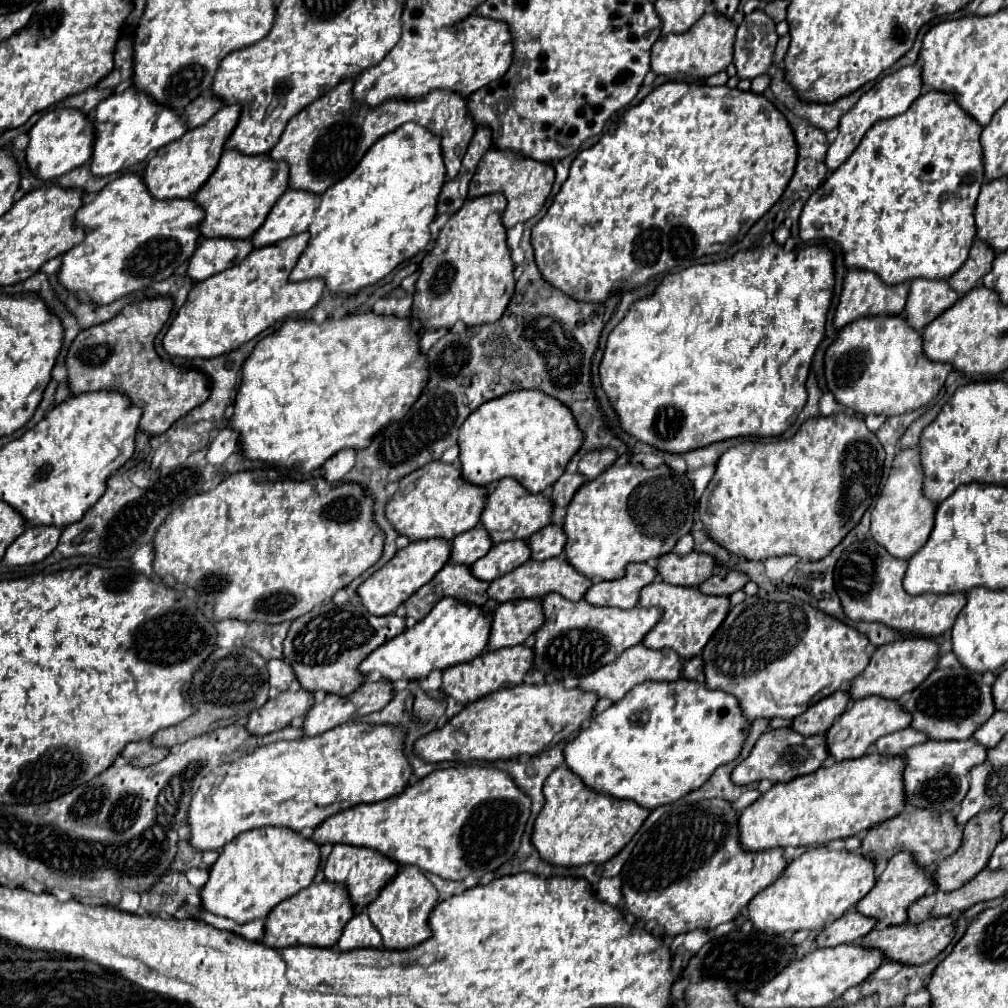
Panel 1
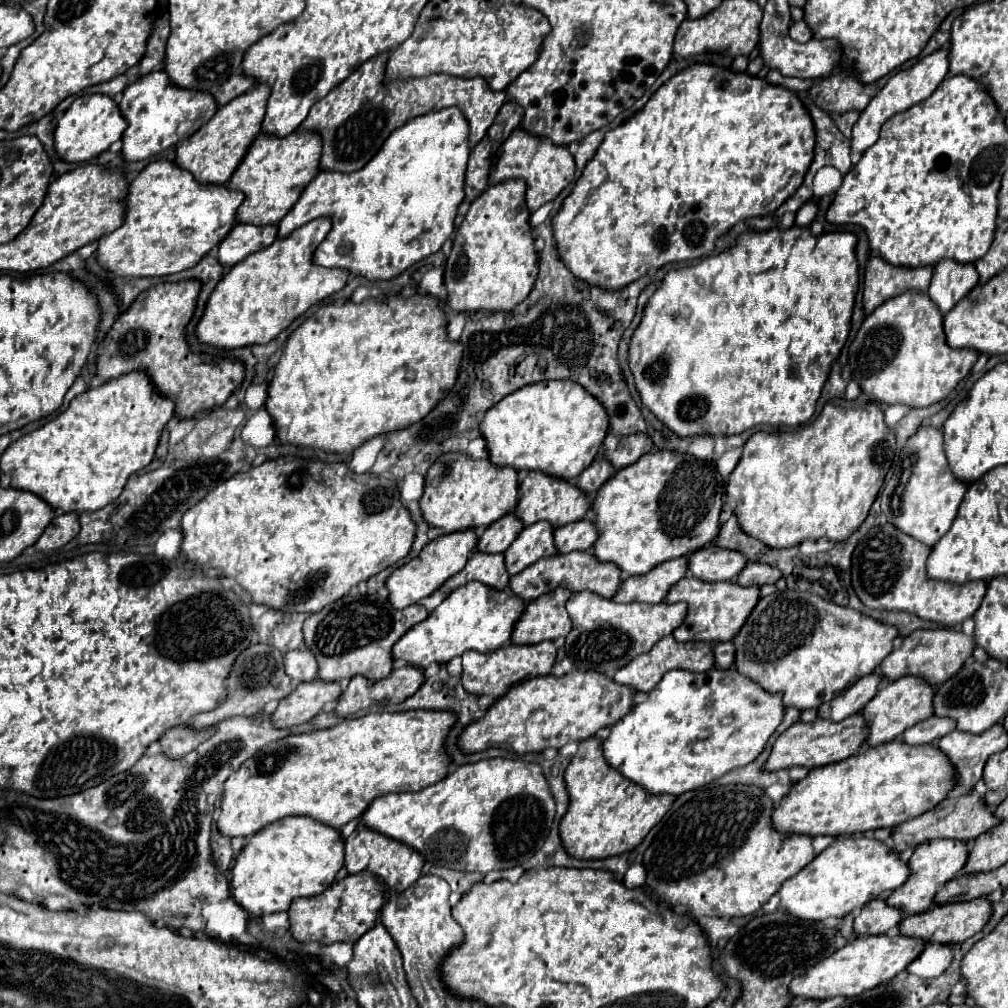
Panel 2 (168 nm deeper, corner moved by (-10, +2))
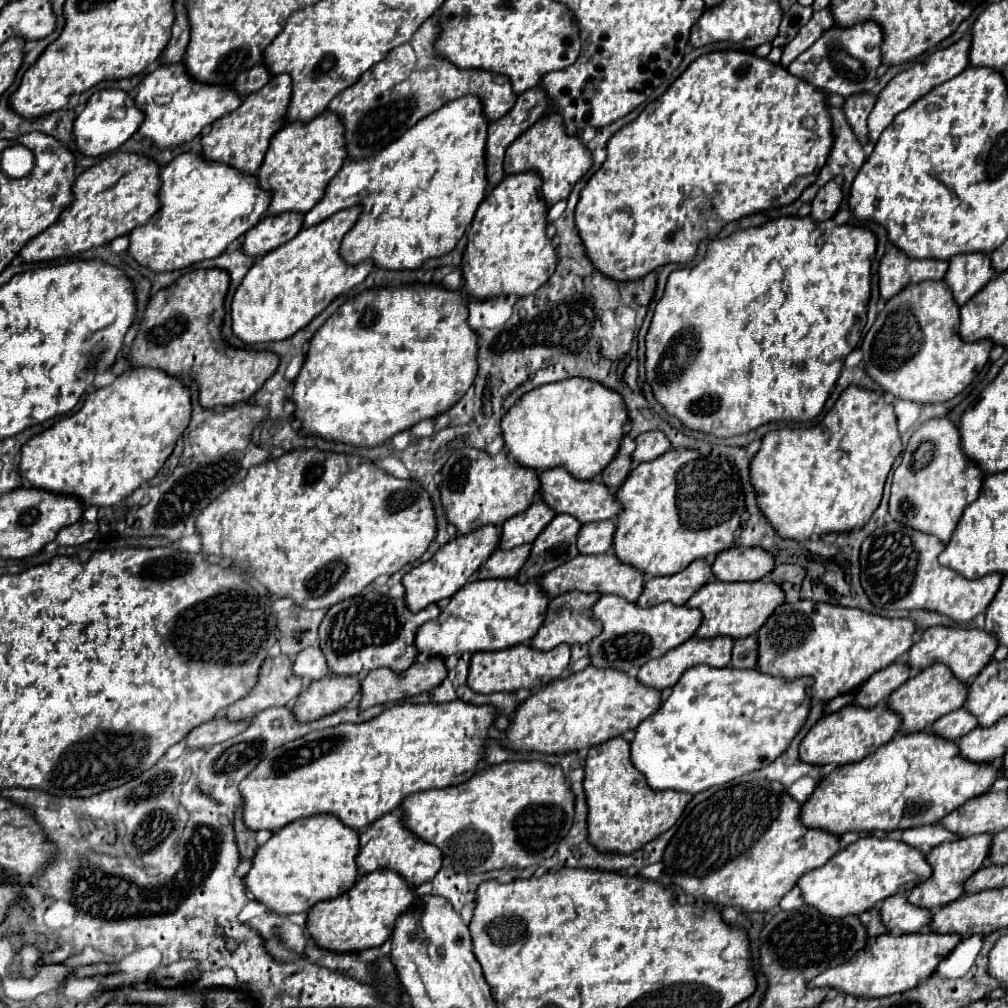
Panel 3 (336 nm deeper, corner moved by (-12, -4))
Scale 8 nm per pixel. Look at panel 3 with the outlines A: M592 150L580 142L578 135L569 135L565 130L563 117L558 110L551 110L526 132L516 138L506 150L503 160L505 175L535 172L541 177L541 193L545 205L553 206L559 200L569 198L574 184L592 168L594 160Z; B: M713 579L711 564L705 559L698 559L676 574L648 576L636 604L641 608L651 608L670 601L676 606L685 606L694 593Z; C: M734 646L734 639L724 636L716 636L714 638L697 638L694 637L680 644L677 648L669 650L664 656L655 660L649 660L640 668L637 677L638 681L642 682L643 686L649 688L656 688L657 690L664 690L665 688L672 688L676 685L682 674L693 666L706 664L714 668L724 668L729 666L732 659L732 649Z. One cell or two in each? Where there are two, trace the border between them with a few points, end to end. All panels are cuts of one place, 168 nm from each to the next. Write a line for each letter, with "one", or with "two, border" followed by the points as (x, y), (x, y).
A: one
B: one
C: one

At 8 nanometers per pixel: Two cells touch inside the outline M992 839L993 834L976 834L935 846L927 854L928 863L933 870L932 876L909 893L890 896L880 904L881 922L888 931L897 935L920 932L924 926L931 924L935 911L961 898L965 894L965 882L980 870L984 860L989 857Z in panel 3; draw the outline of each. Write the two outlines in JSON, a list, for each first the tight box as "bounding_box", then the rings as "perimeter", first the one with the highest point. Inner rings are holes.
[{"bounding_box":[909,834,993,913],"perimeter":[[[976,834],[960,837],[958,840],[946,841],[935,846],[928,854],[927,860],[932,866],[932,876],[909,892],[910,903],[928,908],[935,913],[939,908],[961,898],[965,894],[964,884],[967,880],[980,870],[980,866],[991,852],[993,834]]]},{"bounding_box":[880,893,932,934],"perimeter":[[[909,893],[896,894],[885,898],[880,904],[881,922],[893,934],[920,932],[931,924],[932,911],[908,901]]]}]

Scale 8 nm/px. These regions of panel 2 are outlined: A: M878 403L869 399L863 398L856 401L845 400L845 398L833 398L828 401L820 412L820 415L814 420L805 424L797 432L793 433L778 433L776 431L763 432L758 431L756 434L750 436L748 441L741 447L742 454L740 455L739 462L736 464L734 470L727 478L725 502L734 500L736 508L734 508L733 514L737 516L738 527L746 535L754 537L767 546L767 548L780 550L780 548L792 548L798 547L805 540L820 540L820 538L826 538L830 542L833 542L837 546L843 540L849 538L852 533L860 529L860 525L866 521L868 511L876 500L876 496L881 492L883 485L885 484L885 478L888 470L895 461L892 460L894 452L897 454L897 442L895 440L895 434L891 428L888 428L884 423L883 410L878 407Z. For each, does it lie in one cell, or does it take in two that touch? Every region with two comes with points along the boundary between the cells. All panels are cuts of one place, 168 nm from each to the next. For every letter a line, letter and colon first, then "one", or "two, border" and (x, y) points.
A: one

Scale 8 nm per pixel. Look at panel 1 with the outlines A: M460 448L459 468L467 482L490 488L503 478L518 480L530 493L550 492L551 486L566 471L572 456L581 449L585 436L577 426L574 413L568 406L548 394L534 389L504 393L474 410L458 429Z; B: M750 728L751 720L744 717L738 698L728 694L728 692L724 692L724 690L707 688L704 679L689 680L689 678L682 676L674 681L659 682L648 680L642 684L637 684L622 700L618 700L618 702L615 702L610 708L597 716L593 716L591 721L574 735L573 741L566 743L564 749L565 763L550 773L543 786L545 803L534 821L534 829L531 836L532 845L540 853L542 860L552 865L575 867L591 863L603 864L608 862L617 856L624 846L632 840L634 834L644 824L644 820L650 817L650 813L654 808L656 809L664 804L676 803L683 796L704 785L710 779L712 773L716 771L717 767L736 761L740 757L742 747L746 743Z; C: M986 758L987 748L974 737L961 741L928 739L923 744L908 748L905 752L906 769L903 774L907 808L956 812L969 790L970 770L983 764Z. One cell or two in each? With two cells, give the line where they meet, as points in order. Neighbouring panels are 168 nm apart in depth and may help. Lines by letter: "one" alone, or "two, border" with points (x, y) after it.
A: one
B: two, border (565, 762), (593, 789), (607, 792), (615, 797), (631, 799), (651, 810)
C: one

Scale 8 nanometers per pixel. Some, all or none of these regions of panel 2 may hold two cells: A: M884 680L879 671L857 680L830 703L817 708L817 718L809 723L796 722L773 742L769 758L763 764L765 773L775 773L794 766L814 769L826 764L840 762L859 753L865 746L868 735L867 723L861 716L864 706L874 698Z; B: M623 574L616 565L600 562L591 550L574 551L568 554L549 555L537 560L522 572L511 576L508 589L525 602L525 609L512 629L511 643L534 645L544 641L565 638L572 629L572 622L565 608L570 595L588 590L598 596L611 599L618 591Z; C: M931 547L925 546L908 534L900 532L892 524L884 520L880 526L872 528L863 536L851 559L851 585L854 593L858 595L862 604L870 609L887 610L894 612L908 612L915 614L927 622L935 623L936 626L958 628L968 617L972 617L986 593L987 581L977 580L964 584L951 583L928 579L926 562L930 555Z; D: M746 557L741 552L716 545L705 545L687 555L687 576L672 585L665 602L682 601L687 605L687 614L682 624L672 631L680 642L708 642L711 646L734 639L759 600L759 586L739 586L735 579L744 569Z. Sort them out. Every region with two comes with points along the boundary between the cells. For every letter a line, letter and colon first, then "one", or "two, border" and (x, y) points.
A: two, border (860, 713), (853, 713), (840, 721), (817, 717)
B: two, border (573, 592), (565, 587), (556, 587), (525, 603)
C: one
D: two, border (687, 576), (696, 577), (704, 581), (734, 581)

